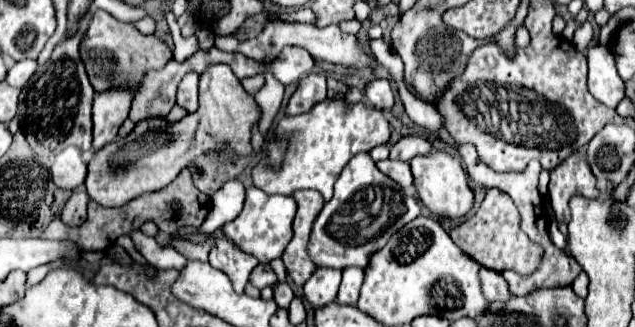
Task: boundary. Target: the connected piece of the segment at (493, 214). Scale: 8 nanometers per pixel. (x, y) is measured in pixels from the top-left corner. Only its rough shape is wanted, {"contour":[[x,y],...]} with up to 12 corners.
{"contour":[[487,189],[451,239],[479,265],[529,275],[543,253],[507,193]]}

